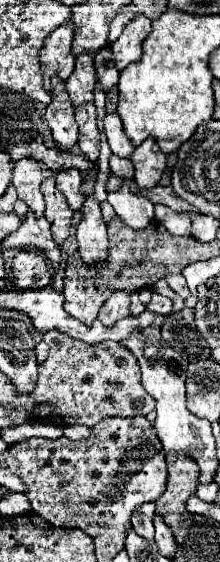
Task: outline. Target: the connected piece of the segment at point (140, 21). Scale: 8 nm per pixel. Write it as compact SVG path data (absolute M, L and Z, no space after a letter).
M135 17L129 25L125 25L123 33L115 43L111 43L113 59L119 71L123 71L129 63L135 63L141 59L141 43L151 31L151 21L147 17Z

